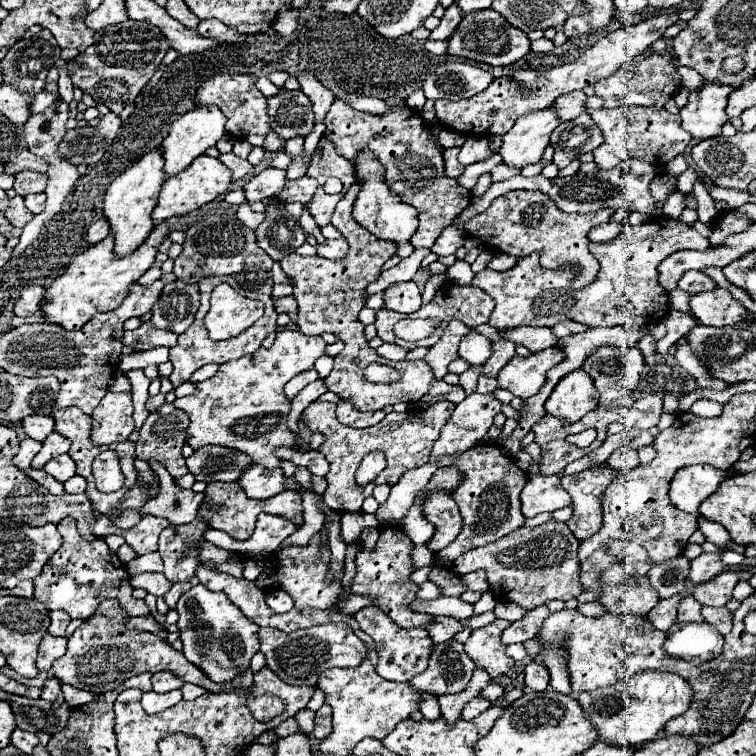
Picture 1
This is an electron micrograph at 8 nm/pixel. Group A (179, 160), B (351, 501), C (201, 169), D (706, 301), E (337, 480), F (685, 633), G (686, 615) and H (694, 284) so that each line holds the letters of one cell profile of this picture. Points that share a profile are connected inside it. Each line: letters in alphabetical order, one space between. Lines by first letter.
A
B E
C
D
F
G
H

